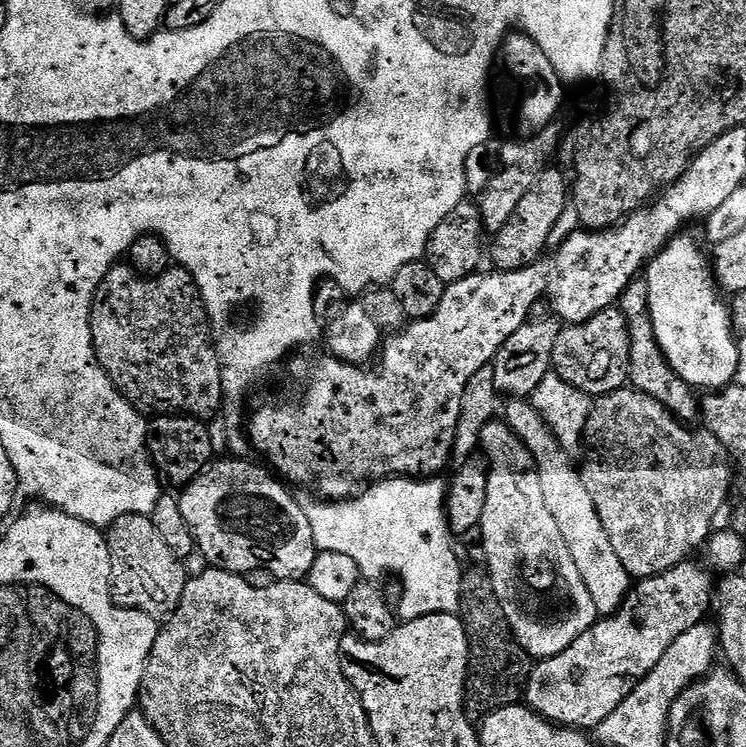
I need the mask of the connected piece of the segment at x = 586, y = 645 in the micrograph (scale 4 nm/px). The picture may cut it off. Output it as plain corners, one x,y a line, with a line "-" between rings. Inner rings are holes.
685,562
674,566
670,570
666,570
657,576
651,576
645,580
640,580
639,583
629,591
628,596
622,602
622,606
611,613
607,618
597,619
581,637
575,638
566,650
562,650
554,657
548,659
541,659
539,663
533,667
532,671
528,673
527,681
522,689
522,700
527,707
531,708
533,712
537,712
543,720
548,720
557,726
565,728
578,728
581,730
596,730
599,729
600,723
606,718
610,718
610,714
614,714
614,710
618,710
618,706
622,706
622,702
627,698
628,693
634,690
634,686
639,680
644,680
646,674
650,674
650,670
654,670
654,666
658,666
658,662
662,658
662,654
666,654
666,650
670,650
670,646
674,646
674,642
678,638
682,638
682,634
686,634
686,630
690,630
696,624
701,623
705,619
704,616
709,615
710,609
714,604
714,579
708,572
703,572
698,565
693,562

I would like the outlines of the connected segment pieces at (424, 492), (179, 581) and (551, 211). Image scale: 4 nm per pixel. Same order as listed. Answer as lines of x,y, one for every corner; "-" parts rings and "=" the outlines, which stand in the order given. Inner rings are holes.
393,476
369,483
363,491
351,498
331,502
315,499
305,499
302,507
310,522
317,549
346,554
354,558
354,562
362,570
381,568
384,572
393,572
404,583
404,620
422,618
426,614
458,613
462,567
460,568
460,560
452,549
453,537
448,527
446,484
443,479
=
126,514
118,518
107,529
106,539
112,559
112,603
119,608
133,608
157,618
171,616
176,611
190,576
184,573
185,565
172,553
170,546
162,542
158,530
154,530
151,516
=
549,166
538,174
534,186
530,186
530,194
522,197
522,202
514,210
510,222
502,226
490,240
490,260
493,269
501,272
522,270
536,263
549,251
548,239
556,232
564,211
570,208
570,180
563,176
555,166

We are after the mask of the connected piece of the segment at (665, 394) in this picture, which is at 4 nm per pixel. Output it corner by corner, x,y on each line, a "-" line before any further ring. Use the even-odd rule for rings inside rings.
637,278
633,280
628,285
628,289
621,294
618,307
628,323
628,333
630,334
628,378
631,387
635,388
637,392
654,398
667,412
672,413
681,422
692,422
688,420
697,419
697,393
692,385
685,382
672,369
670,362
664,356
664,351
660,349
656,341
654,322
650,318
650,290
647,279

